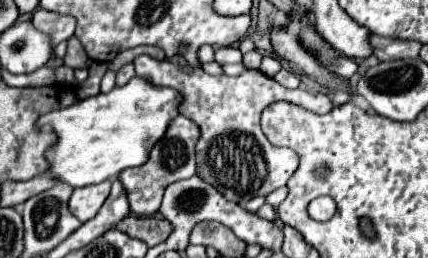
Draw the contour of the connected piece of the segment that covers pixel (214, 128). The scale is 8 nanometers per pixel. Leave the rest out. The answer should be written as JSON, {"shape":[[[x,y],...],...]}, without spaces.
{"shape":[[[140,55],[136,61],[136,75],[142,79],[148,79],[152,85],[156,87],[172,87],[178,91],[180,95],[180,105],[178,111],[180,115],[192,119],[198,127],[200,127],[200,139],[196,143],[196,175],[200,179],[204,179],[206,183],[210,183],[212,187],[216,187],[228,201],[238,203],[244,195],[248,197],[266,197],[268,193],[272,193],[278,187],[284,187],[286,181],[290,179],[290,175],[298,169],[298,155],[292,149],[280,149],[274,147],[266,135],[260,129],[260,115],[262,111],[274,103],[274,101],[298,101],[300,107],[312,111],[312,113],[328,113],[332,109],[332,101],[328,95],[312,95],[308,91],[302,89],[286,89],[280,83],[276,83],[272,77],[264,75],[258,69],[244,69],[238,77],[226,77],[226,75],[208,75],[202,69],[194,71],[192,75],[184,75],[184,71],[180,71],[180,65],[170,63],[170,61],[156,61],[148,55]]]}

